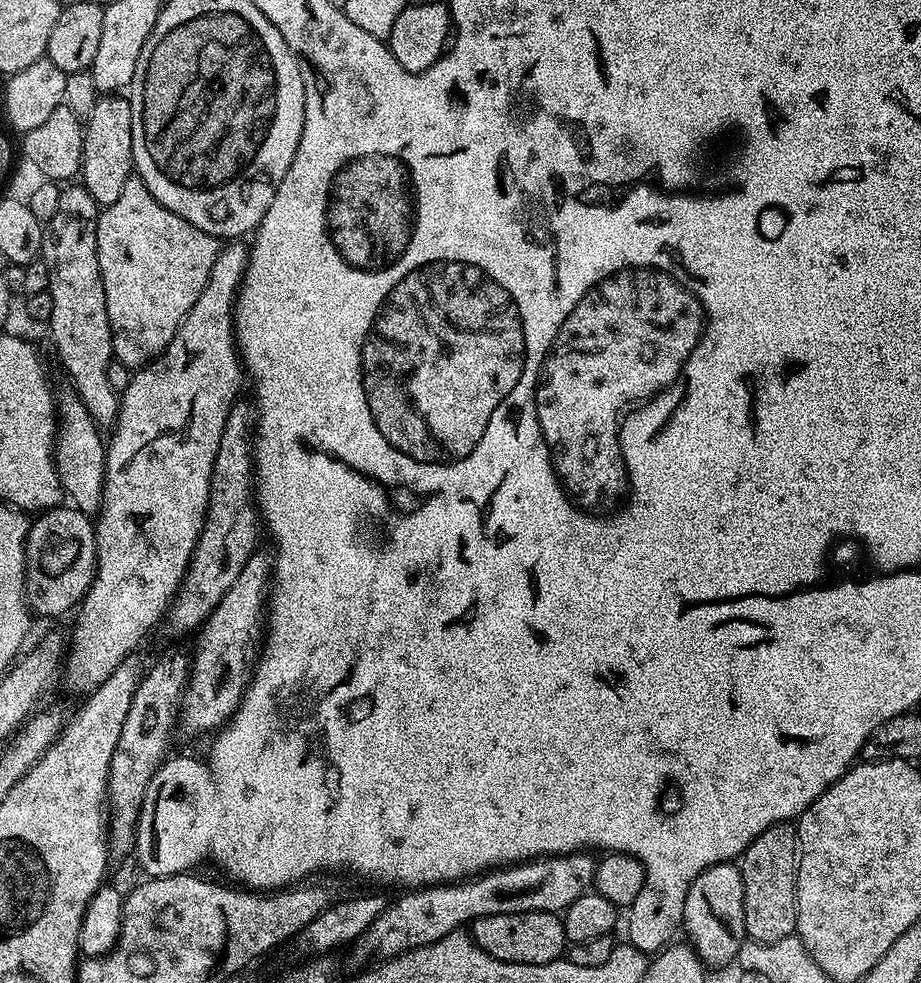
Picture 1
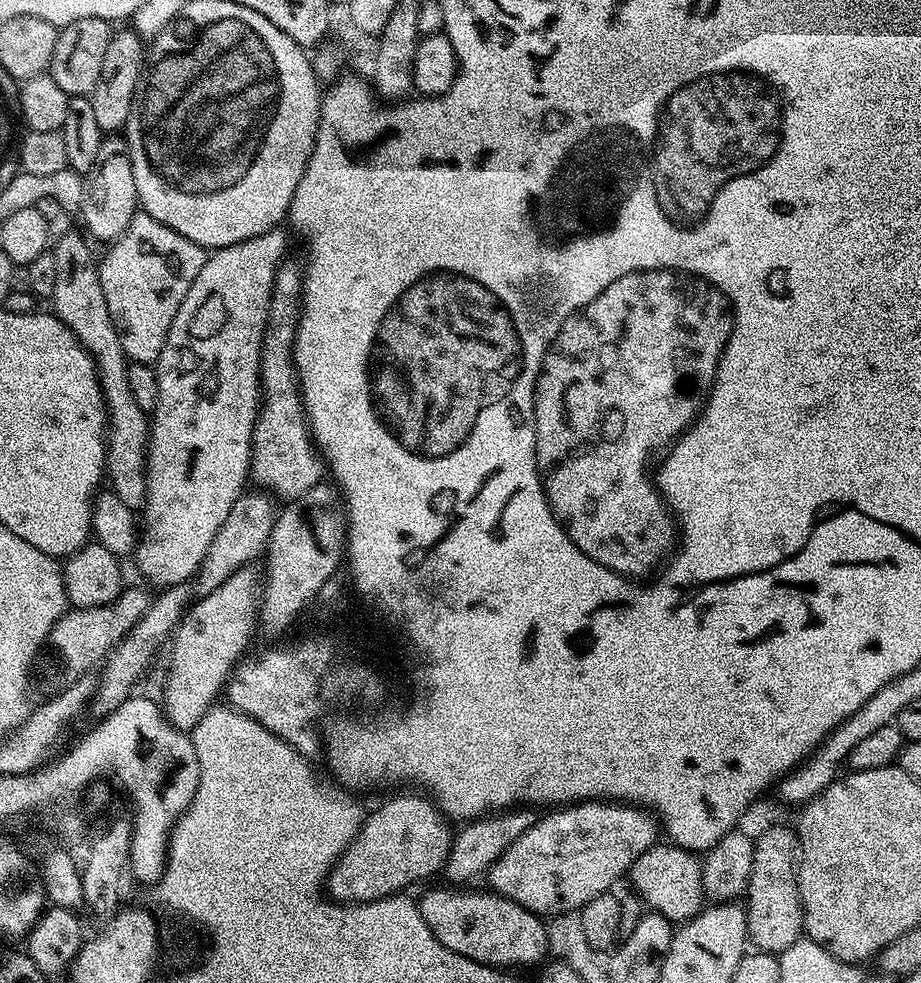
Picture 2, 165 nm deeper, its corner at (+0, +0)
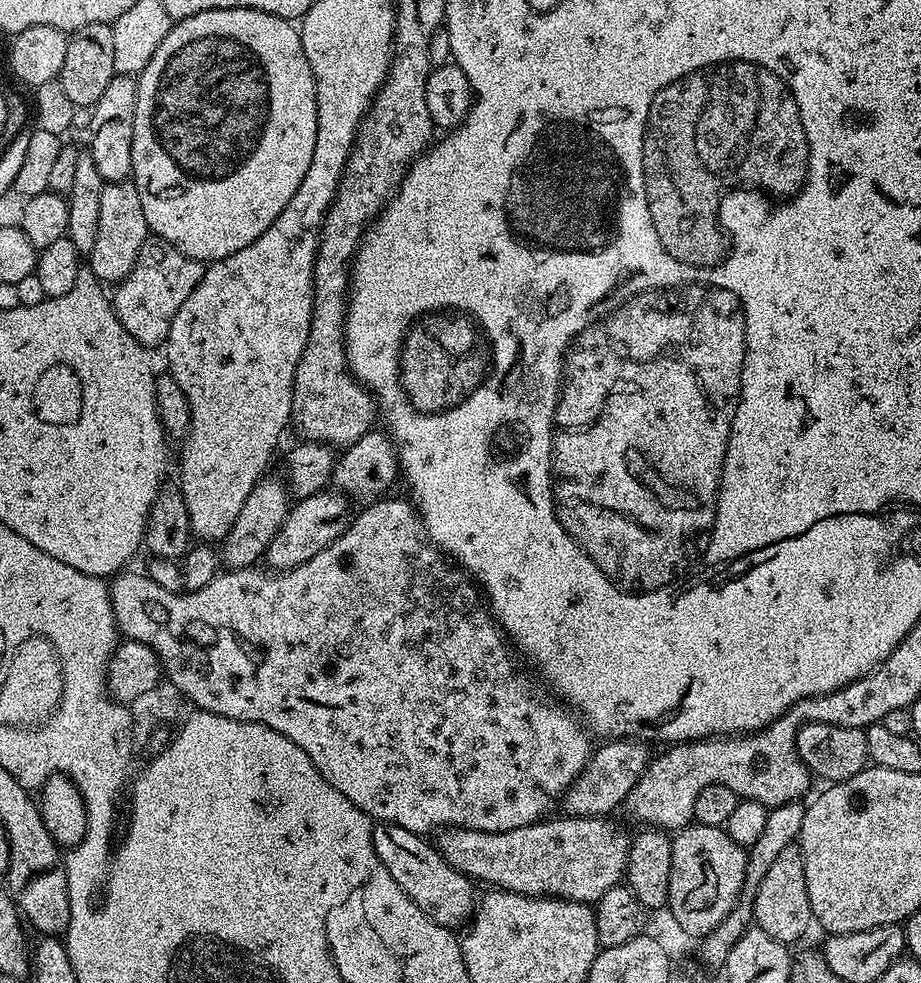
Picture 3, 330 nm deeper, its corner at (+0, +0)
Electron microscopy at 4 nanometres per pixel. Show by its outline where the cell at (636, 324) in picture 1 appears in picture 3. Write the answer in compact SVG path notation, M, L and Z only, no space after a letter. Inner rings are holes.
M691 282L681 283L674 288L649 290L647 292L640 292L636 296L627 297L619 308L607 313L603 318L597 319L596 323L589 324L588 327L580 331L576 339L572 341L564 357L564 370L560 381L560 397L556 403L554 427L552 429L552 471L554 473L556 517L559 518L560 524L568 531L570 538L574 538L579 548L587 554L590 562L594 562L594 566L598 566L598 570L602 570L602 574L606 574L606 578L610 578L612 583L615 584L621 592L639 594L641 592L653 592L659 588L669 587L673 582L679 581L681 577L683 577L680 575L682 575L688 567L691 569L693 565L703 557L705 550L708 549L708 537L712 535L712 529L716 523L716 502L722 487L724 459L726 458L726 450L728 449L728 439L730 438L730 430L734 422L736 407L740 401L740 383L742 382L745 351L744 307L740 305L738 297L725 288L713 288L707 284L693 284Z

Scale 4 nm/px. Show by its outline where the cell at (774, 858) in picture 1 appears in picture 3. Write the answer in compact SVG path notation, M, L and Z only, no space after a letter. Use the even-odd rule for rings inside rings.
M798 846L782 850L782 854L778 854L778 859L771 864L770 870L766 870L766 878L762 878L756 891L756 898L752 902L752 914L755 927L766 930L766 934L770 934L770 938L789 946L795 945L795 940L802 939L807 934L808 927L813 927L814 917L810 910L810 894L806 890L804 855Z

